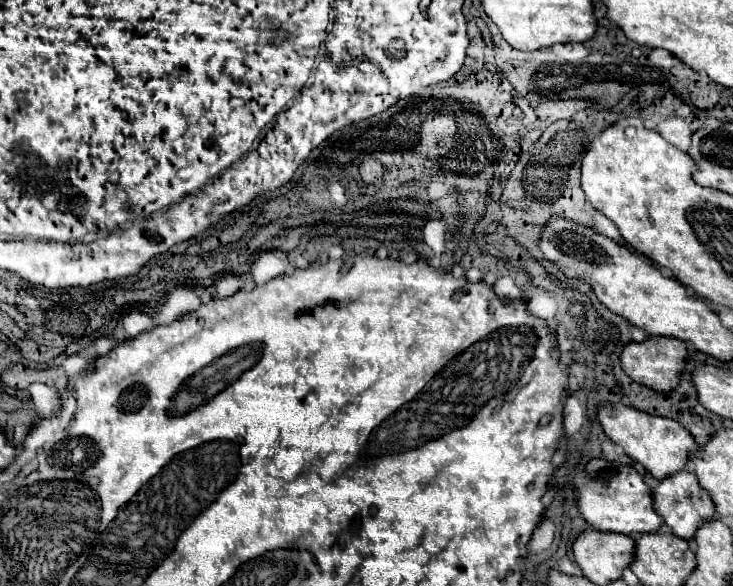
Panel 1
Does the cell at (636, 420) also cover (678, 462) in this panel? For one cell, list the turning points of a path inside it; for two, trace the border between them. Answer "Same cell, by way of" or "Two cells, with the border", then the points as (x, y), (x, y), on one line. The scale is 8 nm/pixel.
Same cell, by way of (653, 445)

